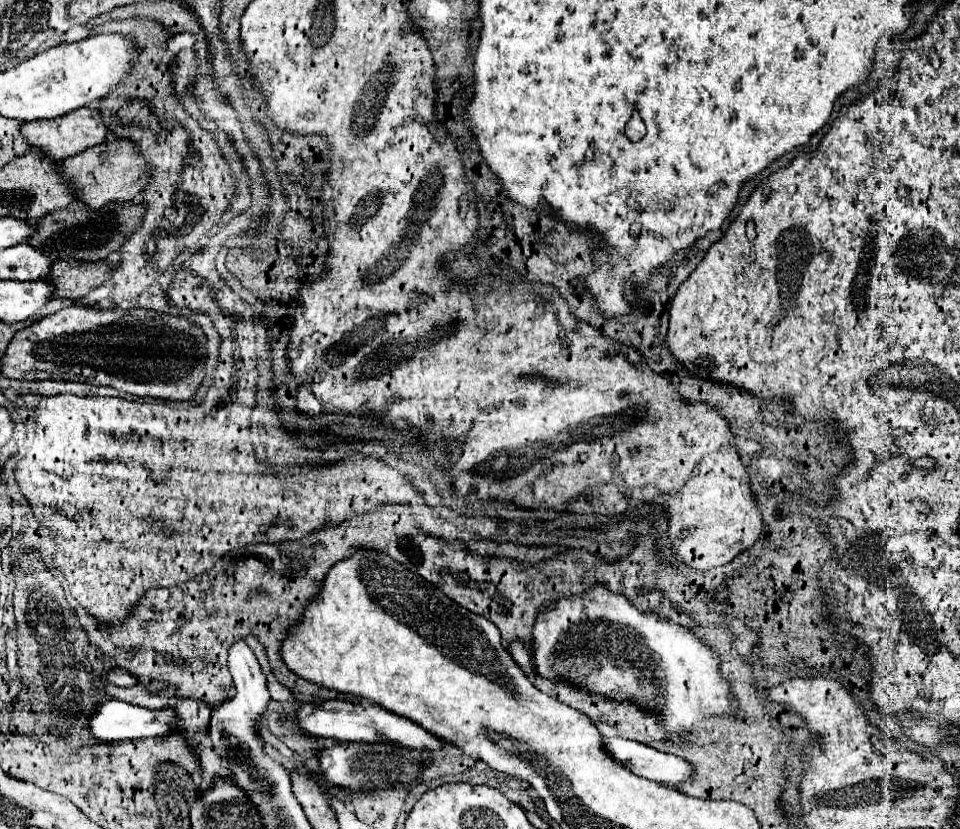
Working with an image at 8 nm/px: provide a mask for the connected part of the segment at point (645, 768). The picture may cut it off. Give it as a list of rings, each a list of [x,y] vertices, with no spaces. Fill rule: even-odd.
[[[606,738],[606,744],[610,744],[610,754],[614,754],[618,762],[626,762],[626,766],[630,766],[630,770],[642,778],[674,788],[680,788],[684,782],[696,778],[692,764],[680,756],[658,752],[628,738]]]

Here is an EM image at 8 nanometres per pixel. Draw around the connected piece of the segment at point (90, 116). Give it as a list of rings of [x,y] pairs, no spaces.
[[[82,106],[82,110],[74,110],[70,114],[58,116],[58,118],[50,118],[50,120],[34,120],[34,122],[26,122],[22,126],[22,134],[24,138],[34,146],[44,150],[46,156],[50,156],[52,160],[66,160],[68,156],[80,154],[90,146],[102,144],[108,136],[108,126],[102,120],[102,114],[98,108],[92,106]]]

